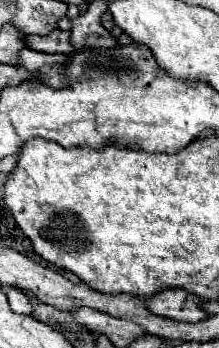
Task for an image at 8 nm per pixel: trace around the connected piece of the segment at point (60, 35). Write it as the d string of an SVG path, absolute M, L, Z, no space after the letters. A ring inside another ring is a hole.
M53 30L45 36L27 36L25 46L37 52L47 52L47 54L71 54L73 46L69 42L69 32L63 30Z

